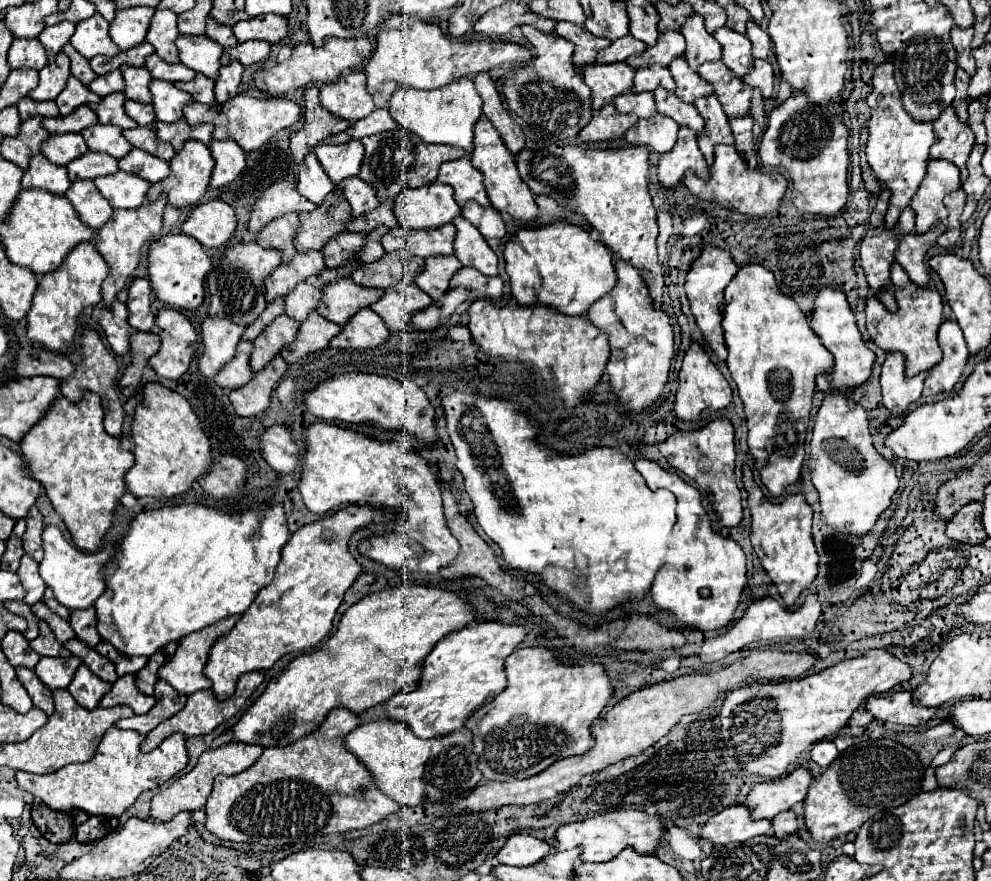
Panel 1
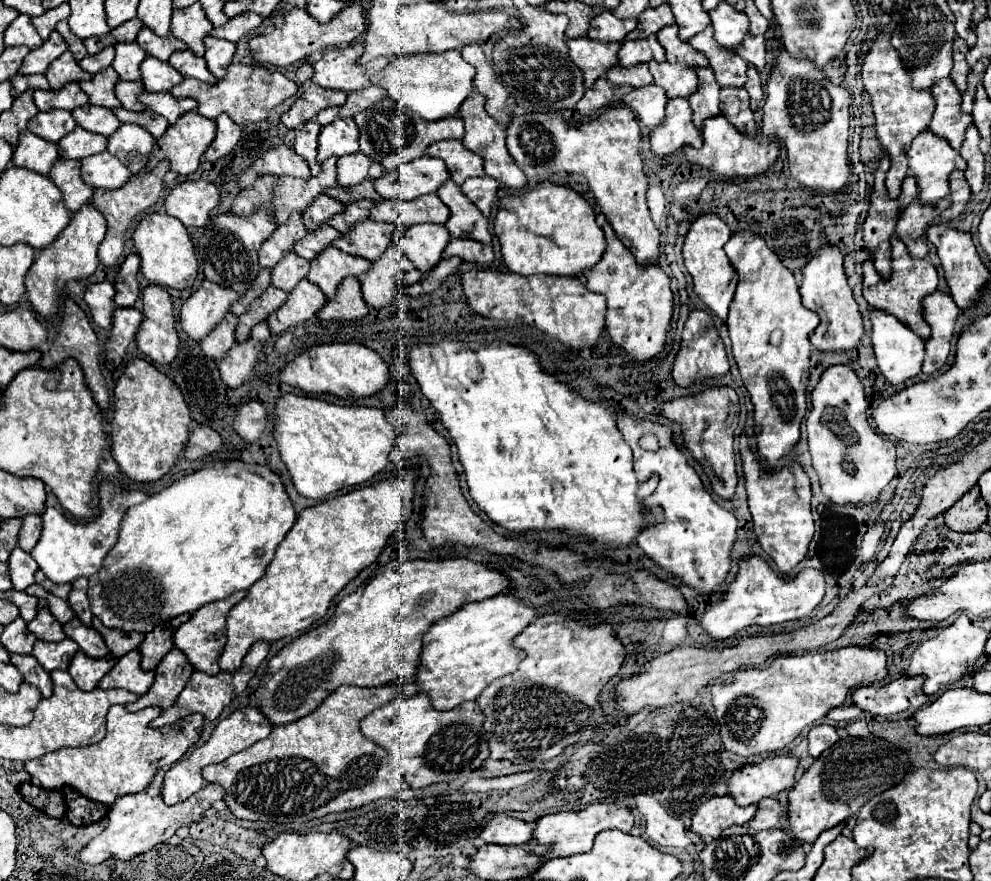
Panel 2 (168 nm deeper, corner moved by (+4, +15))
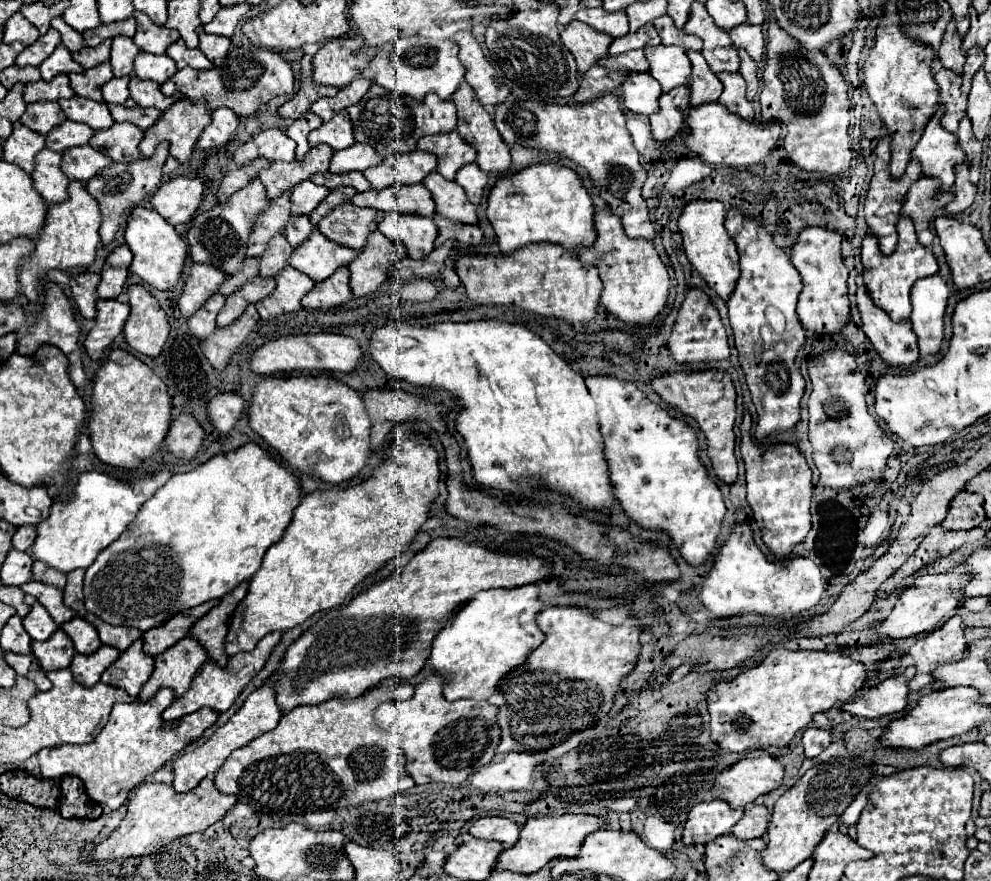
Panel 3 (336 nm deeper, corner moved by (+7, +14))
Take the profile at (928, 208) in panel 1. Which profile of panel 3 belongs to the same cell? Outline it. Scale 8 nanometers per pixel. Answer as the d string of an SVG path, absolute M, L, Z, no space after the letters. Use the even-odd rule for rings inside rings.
M940 107L924 129L922 139L912 149L912 157L918 157L926 177L938 177L942 189L952 189L954 167L966 161L966 155L958 143L958 135L946 131L940 125L944 109Z

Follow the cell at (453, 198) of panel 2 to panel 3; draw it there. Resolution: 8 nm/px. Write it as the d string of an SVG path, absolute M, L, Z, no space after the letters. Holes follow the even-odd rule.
M432 171L424 177L422 183L432 193L432 199L436 203L436 213L456 221L466 221L470 225L478 223L476 207L468 201L466 191L456 181L448 181L440 173Z

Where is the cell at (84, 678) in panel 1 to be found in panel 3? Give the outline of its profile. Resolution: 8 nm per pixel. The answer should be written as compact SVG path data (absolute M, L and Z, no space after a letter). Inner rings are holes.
M100 645L98 653L90 653L90 655L76 653L70 663L74 679L84 687L92 687L94 683L100 681L100 675L108 669L108 665L118 659L118 655L120 651L112 645Z

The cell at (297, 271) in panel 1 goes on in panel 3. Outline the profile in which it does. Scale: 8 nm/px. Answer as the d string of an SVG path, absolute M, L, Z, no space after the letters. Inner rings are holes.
M282 193L280 197L272 199L254 221L250 239L246 243L248 257L260 257L260 253L264 253L266 249L266 241L274 237L274 233L284 233L288 219L290 219L290 193Z

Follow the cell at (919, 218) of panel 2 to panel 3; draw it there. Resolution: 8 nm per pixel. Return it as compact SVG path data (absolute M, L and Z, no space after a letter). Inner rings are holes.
M920 177L906 195L906 201L902 205L902 215L912 217L918 241L922 245L930 245L934 239L932 221L942 213L944 203L952 201L954 195L950 191L940 191L942 183L934 177Z

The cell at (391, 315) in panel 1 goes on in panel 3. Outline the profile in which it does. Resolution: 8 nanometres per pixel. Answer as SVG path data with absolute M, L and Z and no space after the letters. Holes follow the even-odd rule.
M372 231L364 245L364 251L348 263L350 269L350 287L356 297L374 293L384 279L388 277L390 267L400 261L406 251L400 245L394 245L380 231Z

